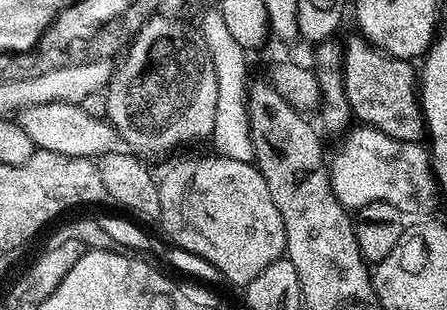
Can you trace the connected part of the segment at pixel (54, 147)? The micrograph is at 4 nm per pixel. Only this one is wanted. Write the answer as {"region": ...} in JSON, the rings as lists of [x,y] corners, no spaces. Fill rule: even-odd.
{"region":[[[50,102],[26,106],[18,111],[17,121],[21,128],[28,133],[29,139],[40,150],[61,152],[70,158],[98,159],[100,156],[110,154],[120,145],[121,137],[110,122],[89,116],[82,105],[74,102]]]}

